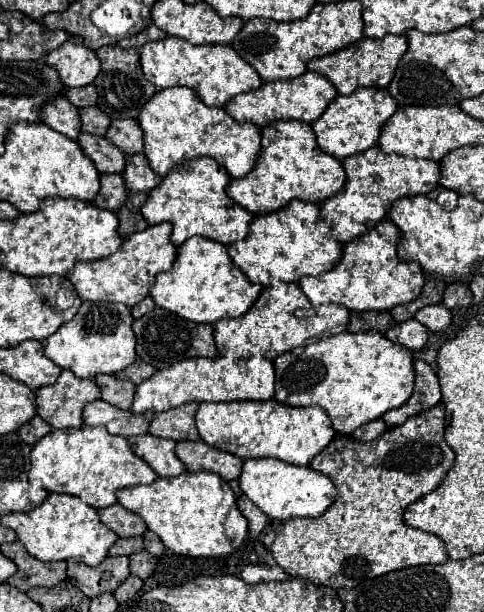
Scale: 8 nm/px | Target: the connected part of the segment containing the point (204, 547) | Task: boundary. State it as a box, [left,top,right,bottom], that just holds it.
[115,472,247,558]

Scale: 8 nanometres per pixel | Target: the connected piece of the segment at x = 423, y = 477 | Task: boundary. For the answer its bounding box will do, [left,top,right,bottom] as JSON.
[271,404,453,590]

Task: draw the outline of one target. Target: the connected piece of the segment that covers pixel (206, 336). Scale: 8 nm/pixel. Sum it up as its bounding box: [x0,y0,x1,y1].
[133,308,217,370]

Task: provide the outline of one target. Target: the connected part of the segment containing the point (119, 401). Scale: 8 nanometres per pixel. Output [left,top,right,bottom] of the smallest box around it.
[95,374,135,410]

